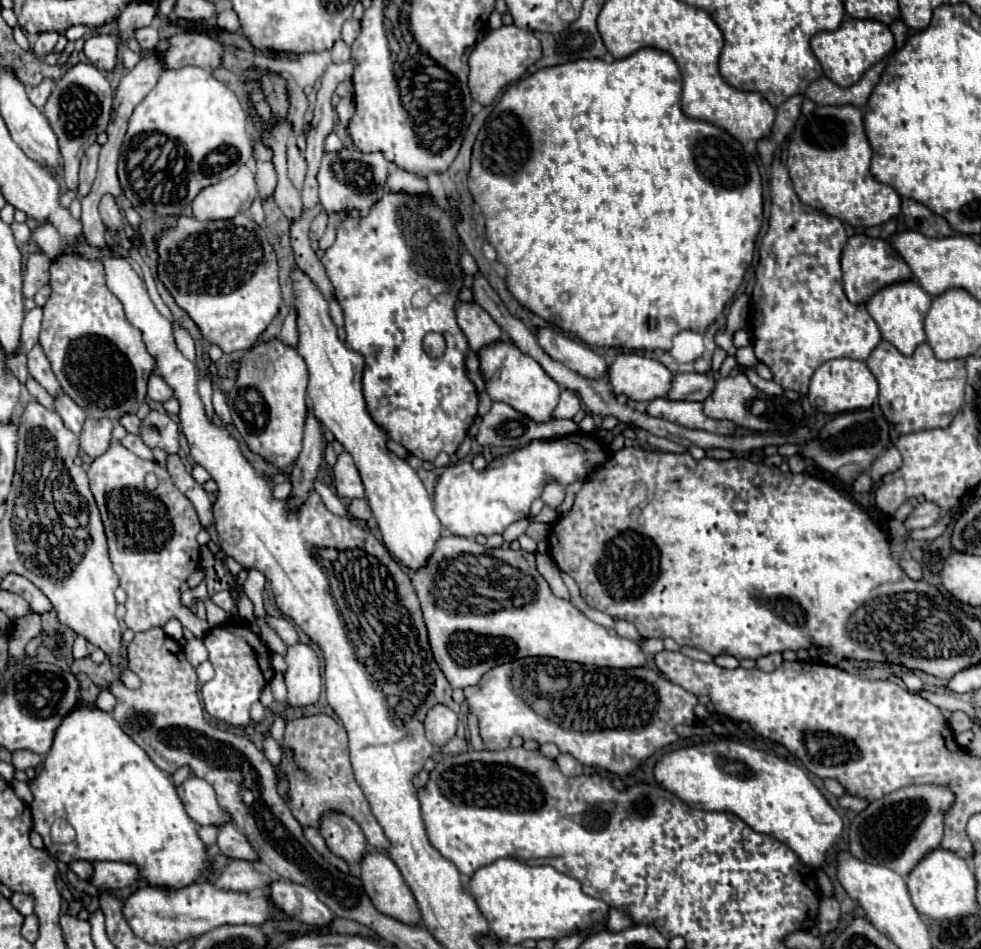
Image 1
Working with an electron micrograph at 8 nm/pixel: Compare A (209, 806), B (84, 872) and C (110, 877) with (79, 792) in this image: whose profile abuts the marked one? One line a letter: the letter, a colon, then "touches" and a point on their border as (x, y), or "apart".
A: touches (184, 808)
B: touches (79, 860)
C: touches (123, 862)

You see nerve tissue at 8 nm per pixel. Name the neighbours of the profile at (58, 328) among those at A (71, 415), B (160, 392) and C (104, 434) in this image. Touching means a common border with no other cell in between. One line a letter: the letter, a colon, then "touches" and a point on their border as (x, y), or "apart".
A: touches (76, 404)
B: touches (146, 384)
C: touches (102, 417)

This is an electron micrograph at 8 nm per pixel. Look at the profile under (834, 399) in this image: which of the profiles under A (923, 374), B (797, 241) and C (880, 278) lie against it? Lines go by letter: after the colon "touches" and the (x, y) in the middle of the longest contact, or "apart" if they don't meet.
A: touches (874, 378)
B: touches (830, 360)
C: apart

